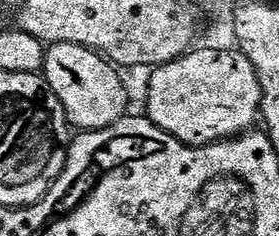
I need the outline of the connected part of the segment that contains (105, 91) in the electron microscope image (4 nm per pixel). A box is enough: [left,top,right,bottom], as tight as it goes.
[43,44,130,132]

